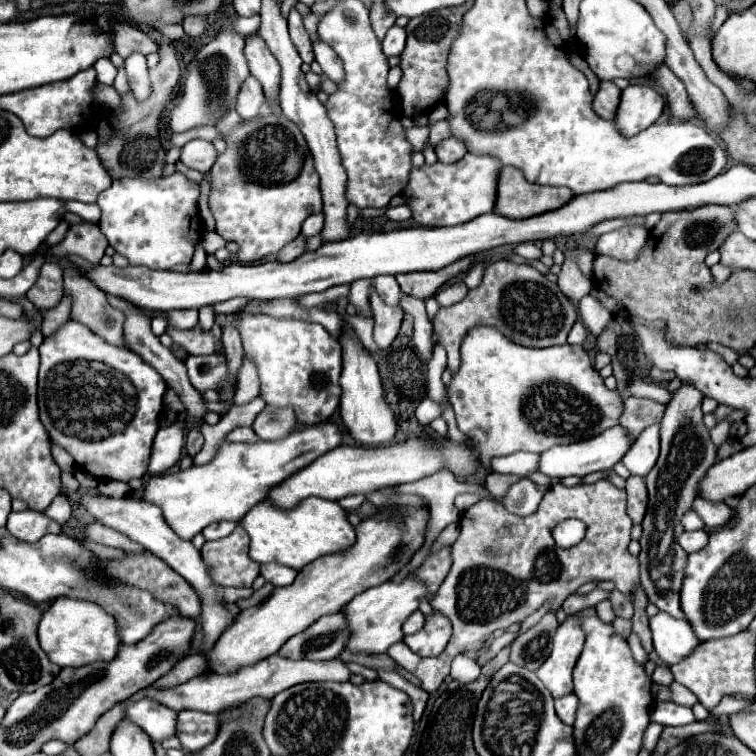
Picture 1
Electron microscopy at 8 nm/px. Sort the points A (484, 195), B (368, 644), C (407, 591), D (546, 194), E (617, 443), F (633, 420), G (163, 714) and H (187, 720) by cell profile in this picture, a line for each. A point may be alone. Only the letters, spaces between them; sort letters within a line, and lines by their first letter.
A
B C
D
E
F
G
H

